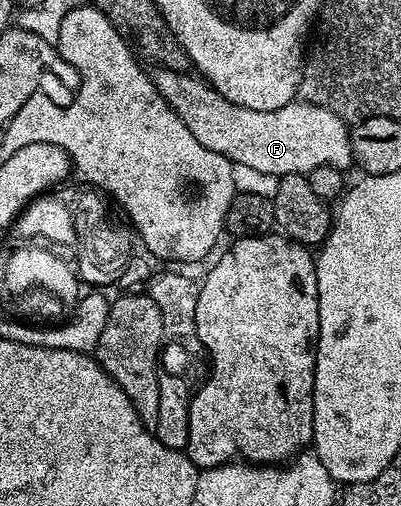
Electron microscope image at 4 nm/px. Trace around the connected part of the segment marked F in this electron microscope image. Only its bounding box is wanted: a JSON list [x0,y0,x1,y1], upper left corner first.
[153,66,354,177]

